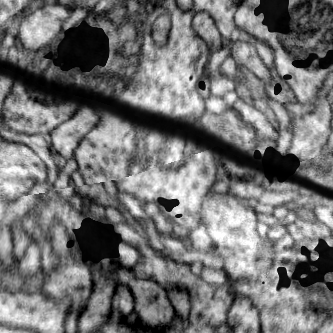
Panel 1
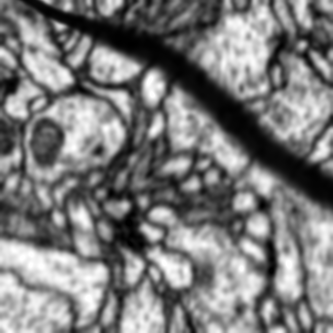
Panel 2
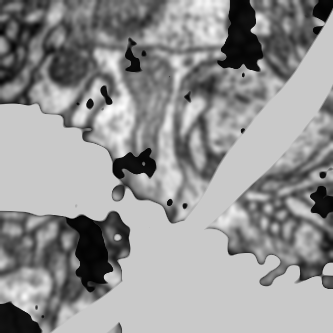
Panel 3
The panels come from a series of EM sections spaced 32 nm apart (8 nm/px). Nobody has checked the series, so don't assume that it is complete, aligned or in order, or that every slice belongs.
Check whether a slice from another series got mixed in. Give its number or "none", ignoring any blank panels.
none

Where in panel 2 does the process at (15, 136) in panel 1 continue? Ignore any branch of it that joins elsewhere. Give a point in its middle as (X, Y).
(121, 97)

